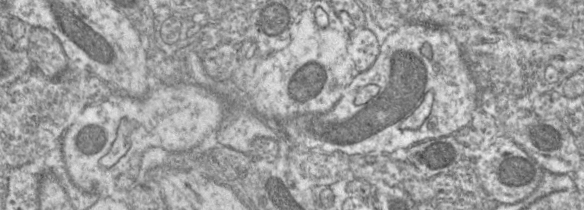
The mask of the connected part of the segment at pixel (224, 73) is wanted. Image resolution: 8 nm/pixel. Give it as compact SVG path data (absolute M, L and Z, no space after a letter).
M221 43L202 54L206 73L216 81L230 82L238 69L239 51L236 43Z

